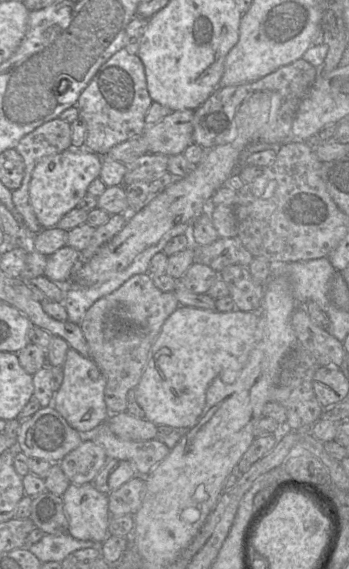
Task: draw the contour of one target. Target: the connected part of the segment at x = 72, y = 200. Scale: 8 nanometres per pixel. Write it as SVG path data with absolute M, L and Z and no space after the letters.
M70 148L44 157L36 164L29 185L29 197L42 229L54 228L66 213L77 207L87 194L89 185L99 178L102 163L102 157L92 151Z

